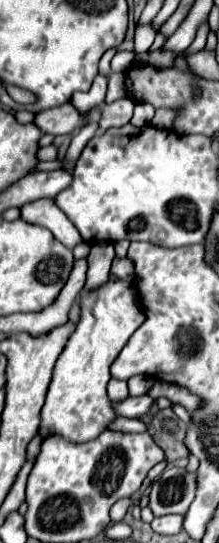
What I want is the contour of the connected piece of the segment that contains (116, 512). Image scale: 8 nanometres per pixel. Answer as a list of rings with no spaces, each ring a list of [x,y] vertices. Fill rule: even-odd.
[[[126,499],[126,501],[118,501],[118,503],[110,509],[110,519],[112,519],[112,523],[122,521],[122,517],[124,517],[124,513],[126,513],[126,509],[128,509],[130,505],[132,505],[130,499]]]

